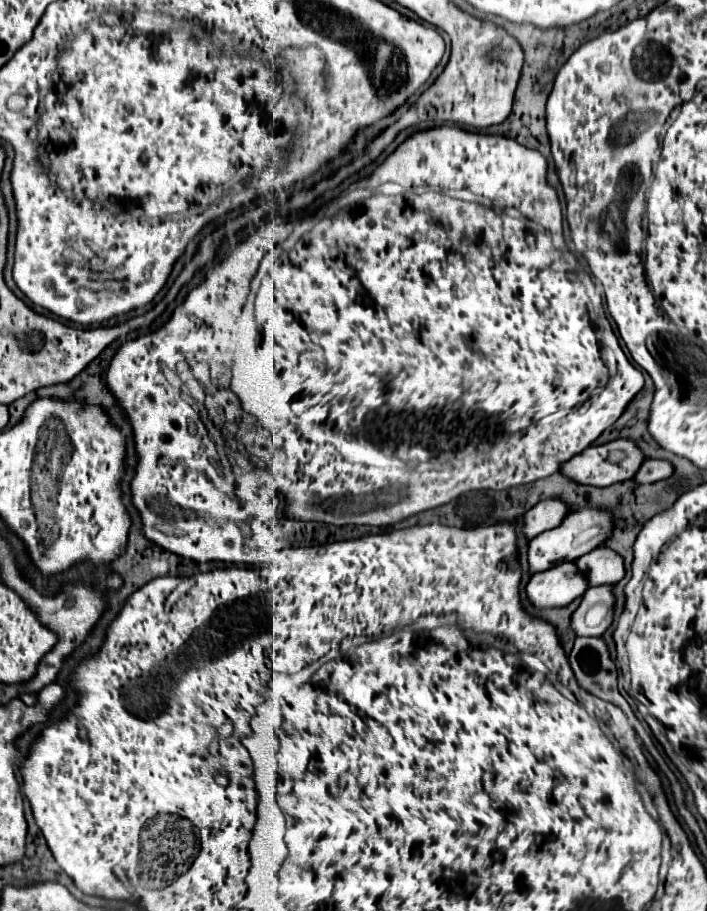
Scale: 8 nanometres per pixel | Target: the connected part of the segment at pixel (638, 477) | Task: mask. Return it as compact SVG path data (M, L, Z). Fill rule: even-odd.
M644 460L640 470L634 474L636 484L652 484L668 478L674 472L672 464L666 460Z

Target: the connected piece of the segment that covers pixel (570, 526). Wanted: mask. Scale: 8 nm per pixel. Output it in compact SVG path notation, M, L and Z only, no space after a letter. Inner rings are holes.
M580 508L576 512L570 512L558 528L546 530L530 540L530 546L528 546L530 574L544 572L562 562L572 562L580 558L582 554L598 548L610 536L610 530L612 530L612 516L608 512L602 512L600 508Z

